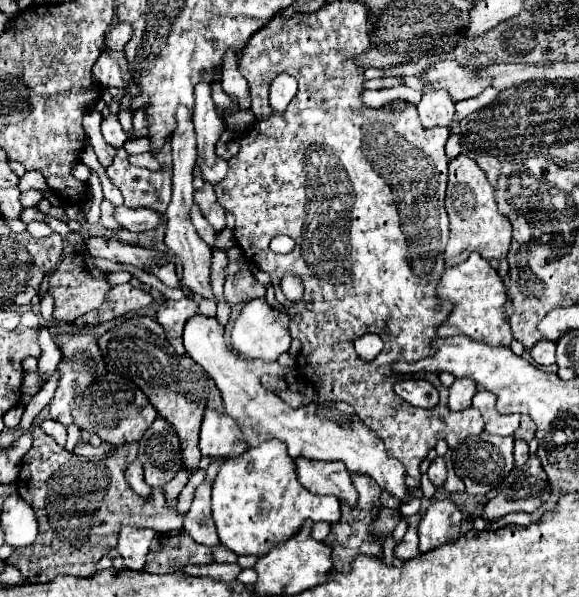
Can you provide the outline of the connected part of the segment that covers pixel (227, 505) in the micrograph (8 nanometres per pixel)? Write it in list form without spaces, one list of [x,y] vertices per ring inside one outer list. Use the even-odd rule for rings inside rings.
[[[269,439],[225,461],[213,481],[213,521],[219,541],[237,555],[267,553],[273,543],[289,539],[305,519],[337,523],[339,517],[339,499],[315,495],[297,481],[293,459],[279,439]]]

